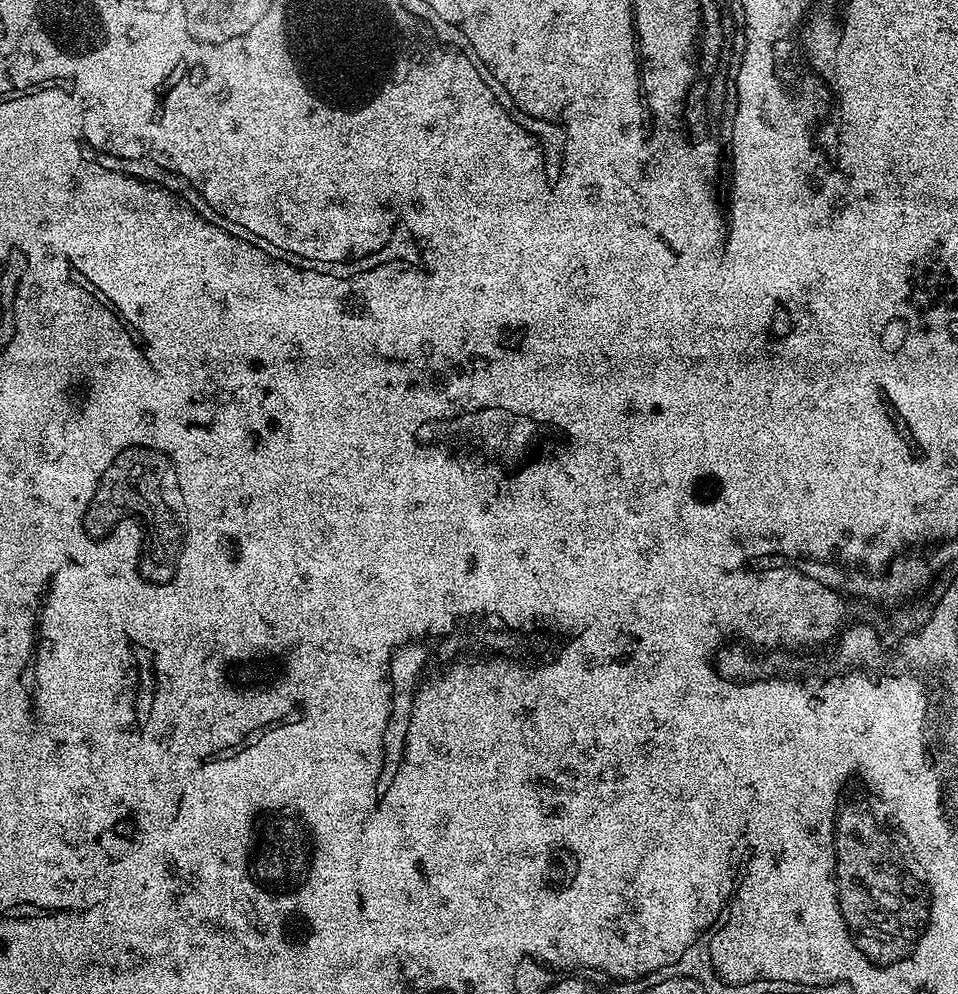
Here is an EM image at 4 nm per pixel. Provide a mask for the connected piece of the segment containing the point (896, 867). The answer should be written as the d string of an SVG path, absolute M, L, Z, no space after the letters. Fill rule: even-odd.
M848 772L848 776L840 780L840 788L836 788L836 804L832 804L832 900L836 900L836 912L840 912L840 924L844 924L848 944L860 952L868 968L897 968L900 964L908 964L908 960L913 960L920 953L924 936L928 936L928 928L932 928L932 907L936 905L936 895L932 893L932 880L928 880L928 868L920 864L920 856L916 856L916 848L912 848L910 833L904 832L896 804L876 792L861 772Z

